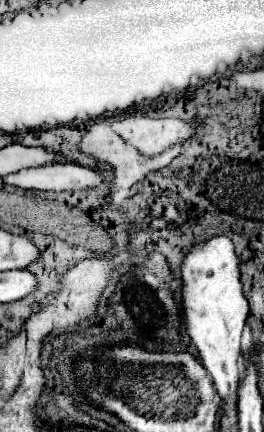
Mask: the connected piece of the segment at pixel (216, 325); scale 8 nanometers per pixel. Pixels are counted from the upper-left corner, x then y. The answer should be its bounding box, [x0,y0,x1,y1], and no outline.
[180,236,248,402]

